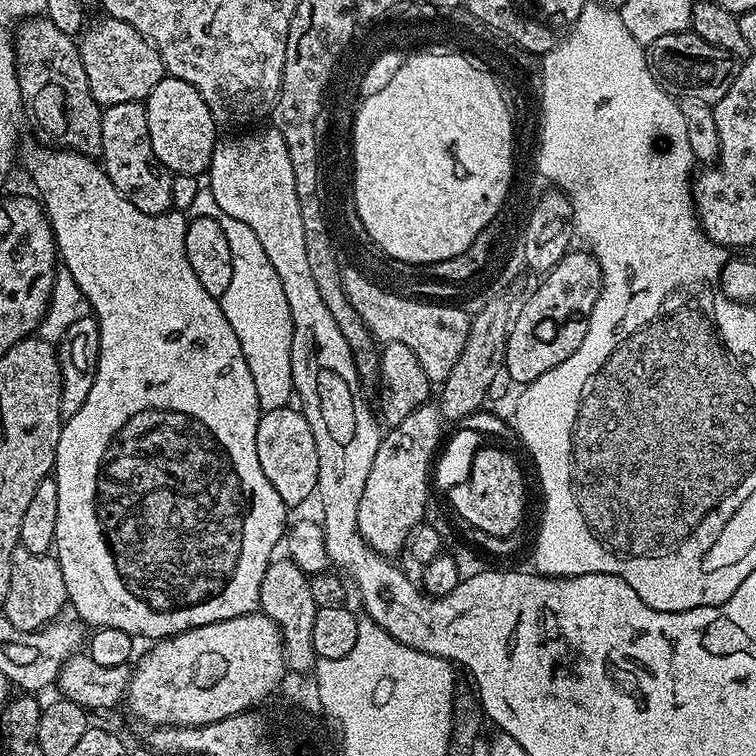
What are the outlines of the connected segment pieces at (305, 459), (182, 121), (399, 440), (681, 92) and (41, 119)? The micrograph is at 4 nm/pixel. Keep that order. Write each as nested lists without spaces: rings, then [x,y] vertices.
[[[289,406],[263,413],[258,422],[256,449],[262,474],[270,478],[270,486],[278,490],[278,498],[282,498],[285,506],[304,504],[313,499],[318,482],[317,447],[314,446],[313,431],[299,407]]]
[[[165,74],[158,86],[150,90],[143,105],[154,154],[158,154],[161,162],[175,175],[203,177],[211,166],[211,154],[218,143],[218,125],[210,114],[210,106],[202,102],[202,94],[198,94],[190,82]]]
[[[429,402],[427,404],[423,404],[422,406],[418,406],[418,410],[414,410],[414,414],[406,414],[406,418],[402,418],[402,422],[391,425],[391,427],[389,427],[387,431],[381,435],[378,452],[374,457],[374,462],[371,463],[370,474],[367,475],[366,484],[361,493],[361,501],[358,505],[357,518],[357,526],[360,531],[360,537],[362,537],[362,539],[365,540],[365,542],[370,545],[378,555],[396,558],[396,555],[398,555],[403,548],[405,551],[406,545],[409,541],[411,541],[412,533],[415,532],[421,524],[425,523],[426,516],[424,516],[424,511],[428,508],[428,484],[430,488],[430,477],[433,475],[434,461],[437,459],[438,449],[442,444],[442,437],[440,438],[440,435],[443,434],[444,427],[446,427],[446,421],[444,417],[440,415],[439,403]]]
[[[690,30],[663,35],[650,45],[646,55],[648,57],[648,70],[656,80],[656,85],[662,90],[666,90],[669,96],[673,98],[681,96],[702,98],[702,102],[713,106],[726,94],[726,90],[730,90],[730,82],[736,76],[738,67],[737,61],[727,52],[723,52],[718,46],[710,46],[710,42],[706,42]]]
[[[28,18],[15,29],[16,73],[20,87],[20,103],[23,111],[36,119],[36,124],[49,136],[53,145],[67,148],[83,156],[99,157],[102,150],[102,106],[90,94],[90,82],[86,82],[86,70],[82,67],[82,58],[77,41],[62,34],[54,22],[46,18]]]

